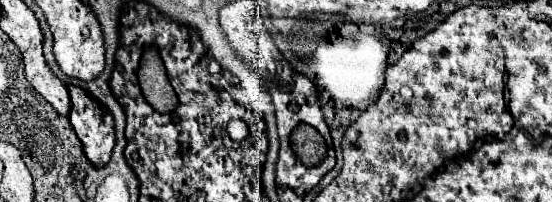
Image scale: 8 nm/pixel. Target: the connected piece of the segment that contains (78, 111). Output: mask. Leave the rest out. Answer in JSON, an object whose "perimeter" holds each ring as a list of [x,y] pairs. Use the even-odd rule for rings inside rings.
{"perimeter":[[[68,85],[68,93],[72,101],[70,123],[84,147],[84,155],[96,169],[102,169],[110,161],[116,143],[112,115],[80,87]]]}

